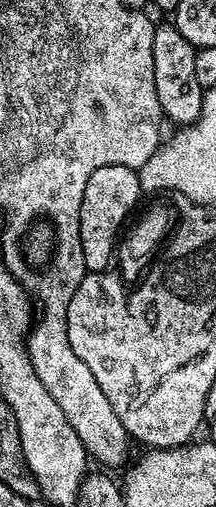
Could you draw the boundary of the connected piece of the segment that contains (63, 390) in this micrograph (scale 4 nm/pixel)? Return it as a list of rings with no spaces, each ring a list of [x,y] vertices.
[[[53,313],[45,325],[32,326],[27,337],[27,352],[31,367],[35,367],[35,375],[39,375],[39,383],[51,391],[51,399],[59,403],[63,415],[67,415],[67,423],[75,427],[75,435],[79,435],[86,454],[105,465],[119,464],[129,453],[129,432],[123,427],[119,415],[115,415],[115,407],[107,403],[107,395],[103,395],[103,387],[95,383],[95,375],[91,375],[87,363],[71,351],[67,321],[61,321],[61,313]]]

